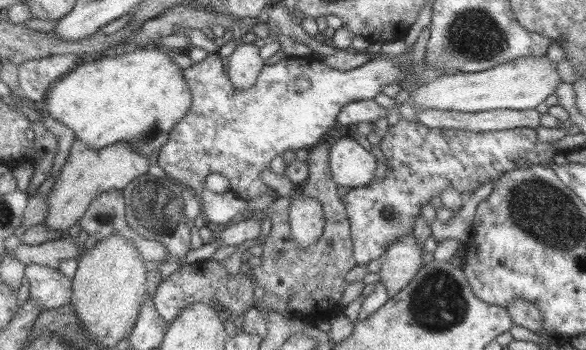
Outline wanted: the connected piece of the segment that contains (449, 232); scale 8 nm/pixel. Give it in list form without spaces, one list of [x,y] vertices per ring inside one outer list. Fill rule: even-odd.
[[[486,182],[474,189],[472,194],[464,197],[462,207],[446,223],[432,221],[429,227],[435,242],[446,240],[446,238],[466,242],[469,235],[472,234],[471,224],[476,205],[488,196],[492,186],[493,182]]]

